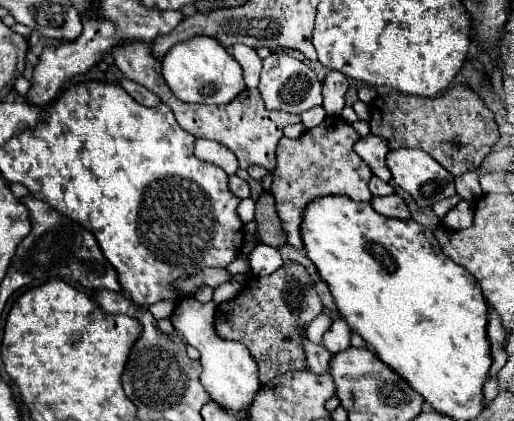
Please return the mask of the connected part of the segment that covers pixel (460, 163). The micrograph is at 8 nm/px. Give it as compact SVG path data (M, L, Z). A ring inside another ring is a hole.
M454 85L442 97L412 97L404 93L378 95L370 105L370 129L374 135L384 137L390 149L416 147L430 153L446 171L462 175L480 167L482 159L498 141L498 127L492 111L482 99L464 85Z

